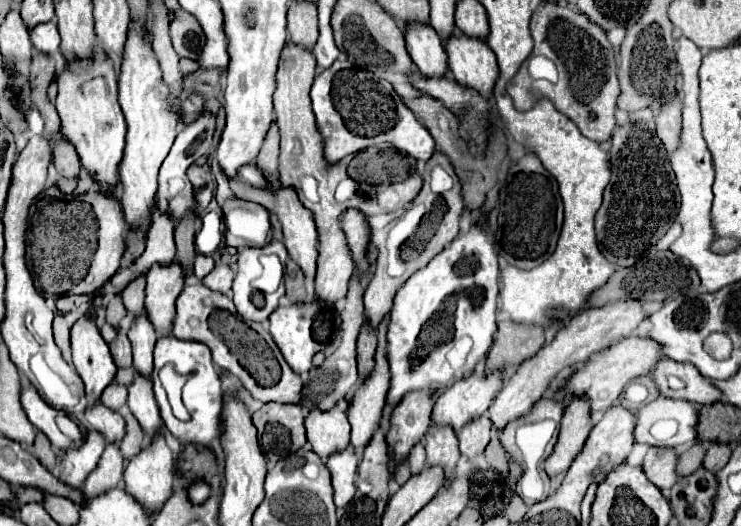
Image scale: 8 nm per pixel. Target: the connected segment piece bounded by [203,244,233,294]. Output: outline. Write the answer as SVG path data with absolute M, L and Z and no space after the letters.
M221 244L221 256L217 260L217 268L213 268L213 272L209 272L205 278L203 278L203 284L211 290L217 290L221 294L229 294L231 292L231 284L233 284L233 270L229 266L229 254L223 252L223 246Z

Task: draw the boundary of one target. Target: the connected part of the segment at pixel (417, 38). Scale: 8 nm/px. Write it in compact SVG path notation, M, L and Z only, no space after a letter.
M429 24L407 26L407 52L411 54L417 70L425 78L443 78L449 70L447 52L441 38L429 28Z

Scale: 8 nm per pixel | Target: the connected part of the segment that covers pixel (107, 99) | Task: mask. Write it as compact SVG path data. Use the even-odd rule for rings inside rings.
M95 58L71 64L57 76L57 82L59 94L55 106L61 116L61 132L75 144L81 164L95 176L101 190L115 190L119 184L117 166L125 146L125 118L121 120L123 112L117 104L117 74L113 62L109 58ZM105 124L109 124L109 128L105 128Z

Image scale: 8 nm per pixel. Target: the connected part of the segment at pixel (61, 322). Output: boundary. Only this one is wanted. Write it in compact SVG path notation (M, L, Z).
M57 316L53 320L53 336L55 336L55 344L59 346L63 358L71 364L71 342L69 342L69 330L71 330L71 322L63 316Z

